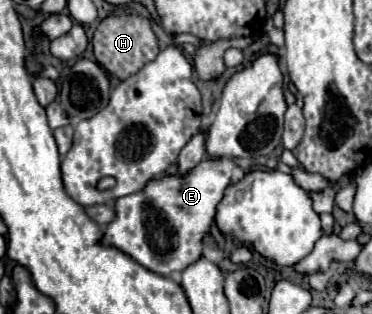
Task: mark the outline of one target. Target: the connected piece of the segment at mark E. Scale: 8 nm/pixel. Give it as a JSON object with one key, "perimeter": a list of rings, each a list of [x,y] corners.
{"perimeter":[[[206,157],[196,169],[184,175],[156,177],[140,193],[118,197],[112,203],[116,215],[104,227],[100,243],[116,247],[158,275],[166,277],[174,271],[184,271],[202,255],[202,239],[210,231],[216,205],[222,201],[226,185],[232,181],[232,169],[234,161],[228,157]]]}

